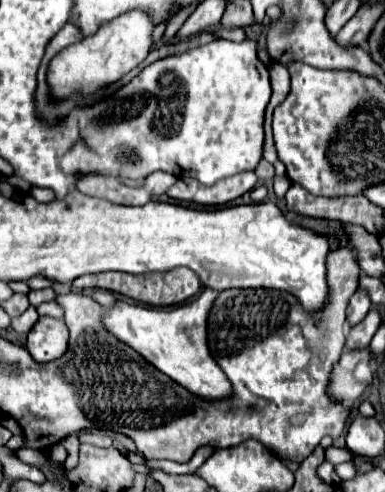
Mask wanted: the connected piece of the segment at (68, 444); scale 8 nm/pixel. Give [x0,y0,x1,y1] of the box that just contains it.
[61,435,79,471]

